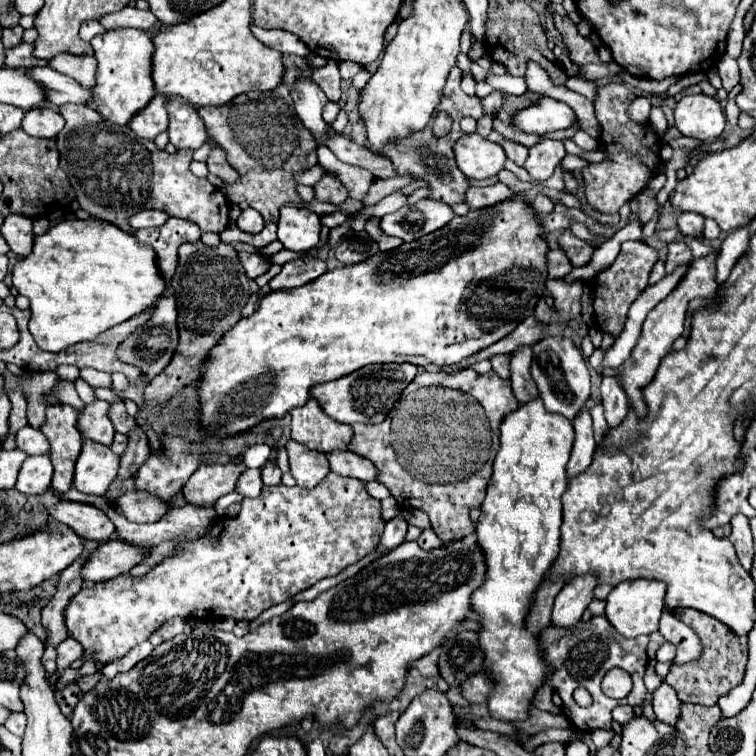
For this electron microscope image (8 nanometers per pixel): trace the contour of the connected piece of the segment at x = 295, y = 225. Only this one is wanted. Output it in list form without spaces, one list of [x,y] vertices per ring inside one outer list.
[[[284,205],[278,219],[278,241],[290,251],[308,251],[320,243],[320,217],[296,205]]]

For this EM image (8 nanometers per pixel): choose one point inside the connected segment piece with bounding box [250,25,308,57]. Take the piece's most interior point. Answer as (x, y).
(282, 41)

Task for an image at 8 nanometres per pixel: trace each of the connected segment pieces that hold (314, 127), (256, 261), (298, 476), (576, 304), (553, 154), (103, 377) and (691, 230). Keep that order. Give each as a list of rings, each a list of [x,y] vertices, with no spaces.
[[[298,77],[292,85],[292,101],[302,123],[312,131],[318,145],[326,139],[326,123],[322,119],[322,109],[328,103],[324,91],[308,77]]]
[[[238,253],[242,267],[246,269],[246,275],[256,279],[260,275],[264,275],[270,269],[270,263],[266,257],[262,257],[260,253]]]
[[[288,441],[288,459],[290,459],[290,473],[294,475],[296,483],[304,489],[312,489],[324,479],[328,469],[328,459],[320,451],[312,451],[296,441]]]
[[[548,279],[546,287],[552,291],[554,309],[560,321],[572,321],[580,315],[580,297],[582,297],[582,281],[566,283],[562,279]]]
[[[540,139],[532,149],[530,155],[524,163],[524,169],[530,173],[534,181],[546,181],[556,165],[564,159],[564,143],[562,141],[552,141],[552,139]]]
[[[80,369],[80,377],[92,387],[110,387],[112,385],[108,373],[100,373],[94,369]]]
[[[680,213],[678,215],[678,227],[684,235],[700,237],[702,235],[702,225],[704,225],[704,217],[700,217],[696,213]]]

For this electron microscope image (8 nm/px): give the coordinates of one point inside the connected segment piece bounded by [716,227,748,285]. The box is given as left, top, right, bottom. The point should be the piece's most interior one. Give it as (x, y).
(735, 244)

